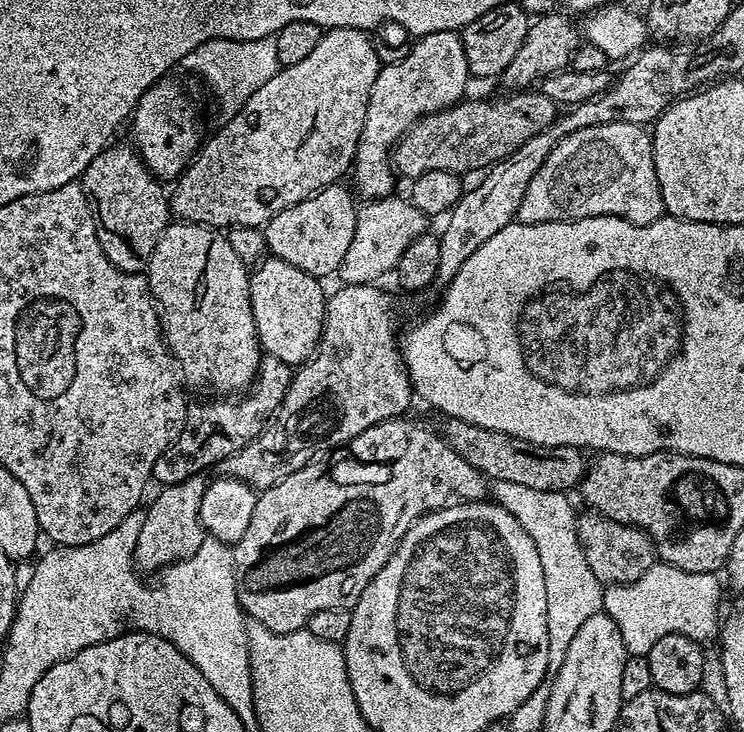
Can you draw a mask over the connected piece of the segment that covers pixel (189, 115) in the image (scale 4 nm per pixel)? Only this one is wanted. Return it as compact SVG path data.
M172 78L160 80L146 89L131 114L131 124L131 143L153 176L164 182L175 181L179 177L202 143L200 116L196 113L196 104L188 97L187 90L182 85L175 84Z

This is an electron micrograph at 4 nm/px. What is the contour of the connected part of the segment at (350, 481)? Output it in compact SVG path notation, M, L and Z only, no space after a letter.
M397 418L378 422L370 426L370 430L362 430L362 434L355 436L349 444L332 449L323 458L312 460L306 466L302 466L302 470L290 474L290 478L282 478L278 486L265 488L257 495L254 515L250 518L250 527L232 548L232 561L236 564L236 593L240 599L240 607L251 619L262 622L262 626L266 626L272 632L297 632L299 628L307 628L308 619L318 614L318 610L351 609L352 605L358 602L362 590L370 586L378 570L382 570L382 566L390 562L396 547L400 544L400 539L407 534L410 526L419 516L423 516L425 512L436 512L440 508L447 508L456 501L482 500L489 495L489 481L478 469L470 466L470 462L466 462L466 458L462 458L458 450L451 448L437 429L435 432L434 429L427 428L416 420L408 419Z

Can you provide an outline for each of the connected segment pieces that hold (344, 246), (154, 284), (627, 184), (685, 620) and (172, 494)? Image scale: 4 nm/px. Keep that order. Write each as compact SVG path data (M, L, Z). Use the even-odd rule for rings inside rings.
M337 182L326 186L310 198L274 214L262 228L268 252L275 259L290 262L290 266L298 266L298 270L306 270L306 274L317 278L339 273L342 258L346 258L346 250L350 250L350 241L354 239L358 207L353 189L342 185Z
M169 223L168 229L160 235L158 246L154 246L154 254L148 263L146 275L148 277L148 285L152 291L152 299L156 301L159 311L162 313L163 339L166 341L166 347L169 353L171 353L175 363L178 365L178 372L182 377L183 383L189 389L191 389L190 387L209 388L212 391L209 393L212 394L240 394L251 388L260 370L262 349L260 339L256 333L256 327L254 326L254 314L250 306L250 286L248 285L250 268L249 265L242 262L242 258L238 258L238 254L234 254L227 235L223 231L206 228L203 224Z
M610 122L606 126L586 126L559 140L550 150L538 174L526 186L526 198L518 206L516 220L522 224L541 224L551 220L581 220L591 216L617 216L637 226L652 224L665 215L658 174L654 174L654 150L647 127L626 122Z
M657 562L641 578L630 583L607 585L603 596L603 611L614 619L629 655L645 656L660 637L678 633L701 644L715 641L720 635L720 579L715 573L678 570L672 564Z
M203 475L186 478L186 482L174 482L163 485L160 493L152 500L152 505L144 512L142 530L138 530L138 546L132 555L135 567L141 573L159 573L180 560L190 558L198 546L206 539L206 533L200 521L202 494L206 487Z

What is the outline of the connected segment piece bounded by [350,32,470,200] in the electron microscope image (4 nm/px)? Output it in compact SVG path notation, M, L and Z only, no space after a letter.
M435 32L421 36L409 47L406 58L381 67L370 90L366 122L350 169L351 183L361 197L377 200L379 196L393 195L395 188L392 187L397 180L390 163L393 148L414 122L465 99L468 80L470 73L460 32Z

